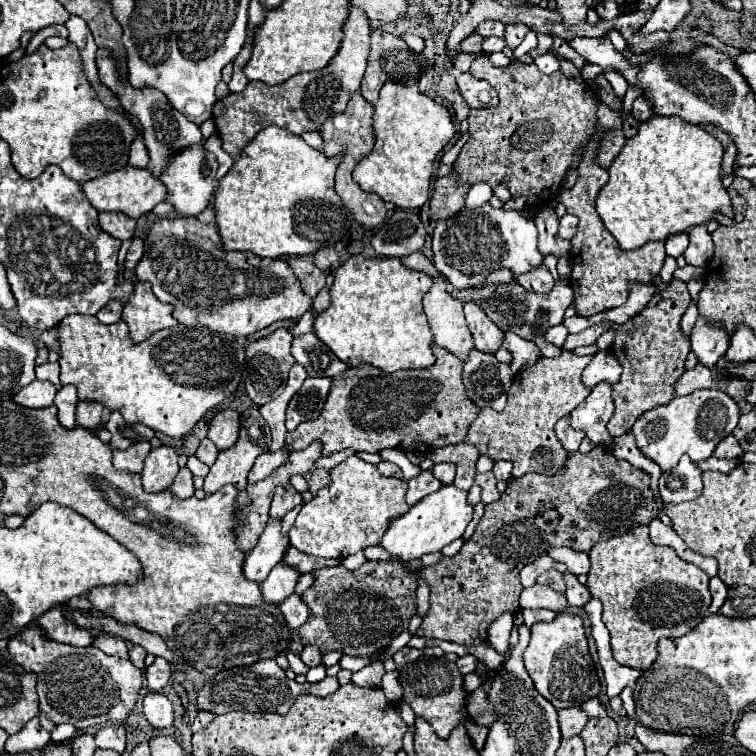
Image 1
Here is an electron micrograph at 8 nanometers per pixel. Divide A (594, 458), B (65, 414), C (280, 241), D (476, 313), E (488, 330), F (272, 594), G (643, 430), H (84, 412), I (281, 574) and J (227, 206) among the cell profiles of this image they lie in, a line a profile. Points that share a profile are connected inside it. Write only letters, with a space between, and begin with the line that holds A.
A
B
C J
D E
F I
G
H

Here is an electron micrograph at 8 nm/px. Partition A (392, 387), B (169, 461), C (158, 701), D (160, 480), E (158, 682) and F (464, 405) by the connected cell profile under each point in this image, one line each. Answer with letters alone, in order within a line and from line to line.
A F
B D
C
E

